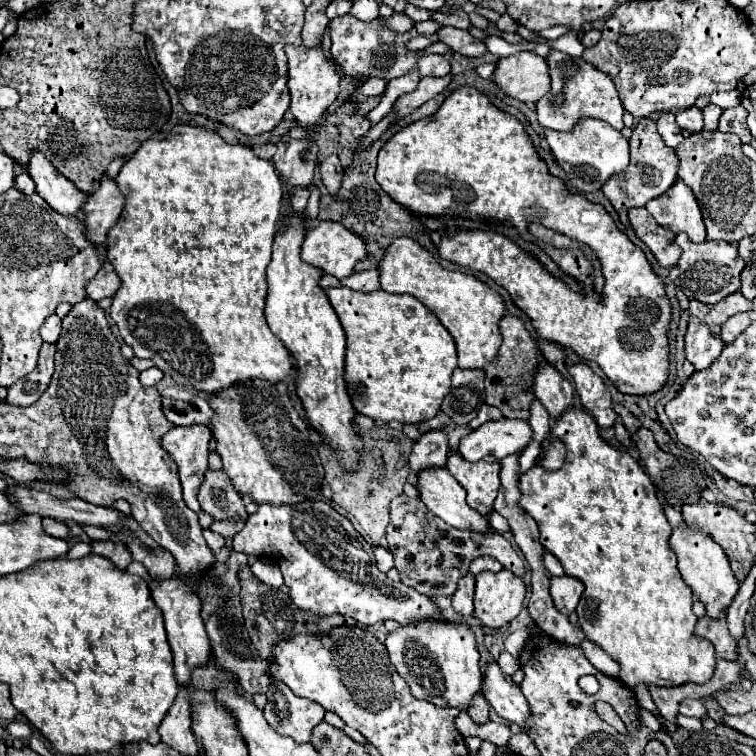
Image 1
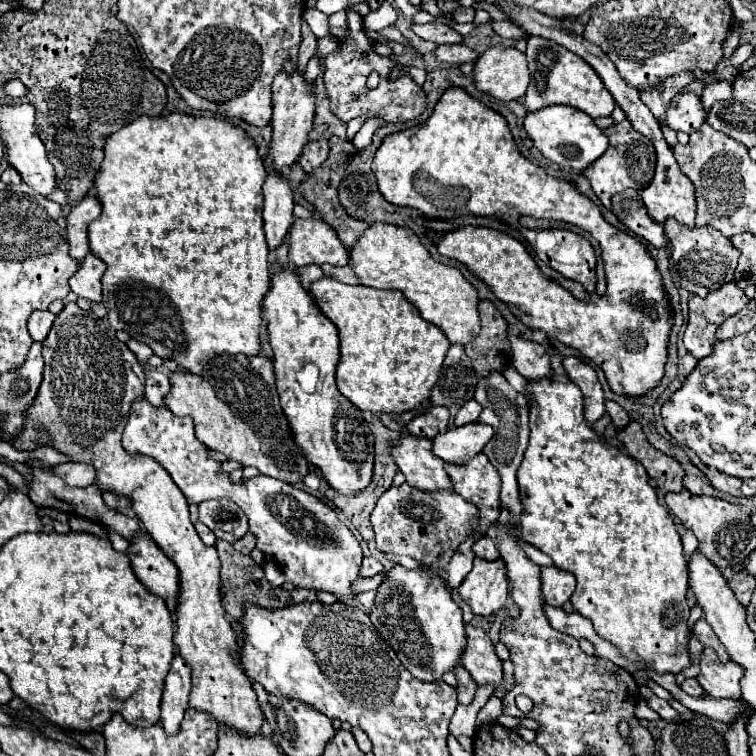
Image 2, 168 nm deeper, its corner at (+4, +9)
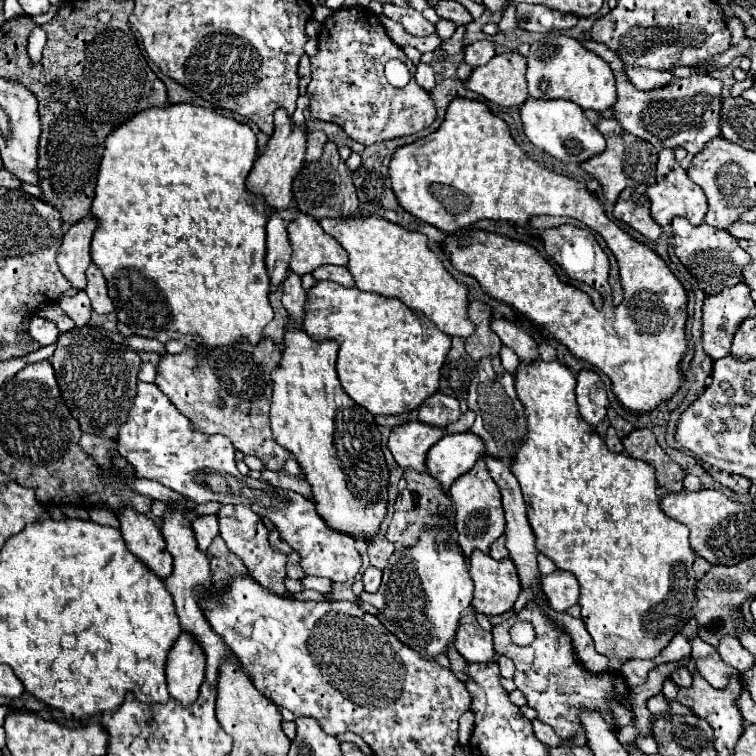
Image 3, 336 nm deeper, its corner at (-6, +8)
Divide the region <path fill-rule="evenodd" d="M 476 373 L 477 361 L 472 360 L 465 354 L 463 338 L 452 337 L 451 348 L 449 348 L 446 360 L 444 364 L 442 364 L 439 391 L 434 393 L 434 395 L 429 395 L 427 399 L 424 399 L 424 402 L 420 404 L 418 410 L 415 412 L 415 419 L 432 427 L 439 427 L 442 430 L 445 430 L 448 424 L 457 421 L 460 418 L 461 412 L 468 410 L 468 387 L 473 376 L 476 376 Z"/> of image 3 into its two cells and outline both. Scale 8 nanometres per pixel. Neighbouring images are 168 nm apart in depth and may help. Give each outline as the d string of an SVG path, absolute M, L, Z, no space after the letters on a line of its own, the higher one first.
M461 337L451 338L446 360L442 364L439 390L459 401L461 412L468 410L467 393L469 383L477 373L477 361L465 354L465 343Z
M440 390L429 395L415 412L415 419L426 425L445 430L447 425L460 418L459 401L451 395L444 395Z

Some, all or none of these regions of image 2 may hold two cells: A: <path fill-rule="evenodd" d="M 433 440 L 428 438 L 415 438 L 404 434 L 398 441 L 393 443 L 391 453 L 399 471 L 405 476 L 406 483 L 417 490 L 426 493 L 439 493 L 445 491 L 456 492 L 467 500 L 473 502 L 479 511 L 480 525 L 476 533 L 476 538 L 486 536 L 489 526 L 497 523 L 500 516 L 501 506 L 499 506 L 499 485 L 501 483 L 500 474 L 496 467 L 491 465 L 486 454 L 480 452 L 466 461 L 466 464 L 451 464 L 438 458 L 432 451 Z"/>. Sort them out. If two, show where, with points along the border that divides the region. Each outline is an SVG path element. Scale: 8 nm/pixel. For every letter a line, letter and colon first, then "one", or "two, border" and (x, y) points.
A: two, border (445, 462), (443, 466), (453, 483), (455, 491)

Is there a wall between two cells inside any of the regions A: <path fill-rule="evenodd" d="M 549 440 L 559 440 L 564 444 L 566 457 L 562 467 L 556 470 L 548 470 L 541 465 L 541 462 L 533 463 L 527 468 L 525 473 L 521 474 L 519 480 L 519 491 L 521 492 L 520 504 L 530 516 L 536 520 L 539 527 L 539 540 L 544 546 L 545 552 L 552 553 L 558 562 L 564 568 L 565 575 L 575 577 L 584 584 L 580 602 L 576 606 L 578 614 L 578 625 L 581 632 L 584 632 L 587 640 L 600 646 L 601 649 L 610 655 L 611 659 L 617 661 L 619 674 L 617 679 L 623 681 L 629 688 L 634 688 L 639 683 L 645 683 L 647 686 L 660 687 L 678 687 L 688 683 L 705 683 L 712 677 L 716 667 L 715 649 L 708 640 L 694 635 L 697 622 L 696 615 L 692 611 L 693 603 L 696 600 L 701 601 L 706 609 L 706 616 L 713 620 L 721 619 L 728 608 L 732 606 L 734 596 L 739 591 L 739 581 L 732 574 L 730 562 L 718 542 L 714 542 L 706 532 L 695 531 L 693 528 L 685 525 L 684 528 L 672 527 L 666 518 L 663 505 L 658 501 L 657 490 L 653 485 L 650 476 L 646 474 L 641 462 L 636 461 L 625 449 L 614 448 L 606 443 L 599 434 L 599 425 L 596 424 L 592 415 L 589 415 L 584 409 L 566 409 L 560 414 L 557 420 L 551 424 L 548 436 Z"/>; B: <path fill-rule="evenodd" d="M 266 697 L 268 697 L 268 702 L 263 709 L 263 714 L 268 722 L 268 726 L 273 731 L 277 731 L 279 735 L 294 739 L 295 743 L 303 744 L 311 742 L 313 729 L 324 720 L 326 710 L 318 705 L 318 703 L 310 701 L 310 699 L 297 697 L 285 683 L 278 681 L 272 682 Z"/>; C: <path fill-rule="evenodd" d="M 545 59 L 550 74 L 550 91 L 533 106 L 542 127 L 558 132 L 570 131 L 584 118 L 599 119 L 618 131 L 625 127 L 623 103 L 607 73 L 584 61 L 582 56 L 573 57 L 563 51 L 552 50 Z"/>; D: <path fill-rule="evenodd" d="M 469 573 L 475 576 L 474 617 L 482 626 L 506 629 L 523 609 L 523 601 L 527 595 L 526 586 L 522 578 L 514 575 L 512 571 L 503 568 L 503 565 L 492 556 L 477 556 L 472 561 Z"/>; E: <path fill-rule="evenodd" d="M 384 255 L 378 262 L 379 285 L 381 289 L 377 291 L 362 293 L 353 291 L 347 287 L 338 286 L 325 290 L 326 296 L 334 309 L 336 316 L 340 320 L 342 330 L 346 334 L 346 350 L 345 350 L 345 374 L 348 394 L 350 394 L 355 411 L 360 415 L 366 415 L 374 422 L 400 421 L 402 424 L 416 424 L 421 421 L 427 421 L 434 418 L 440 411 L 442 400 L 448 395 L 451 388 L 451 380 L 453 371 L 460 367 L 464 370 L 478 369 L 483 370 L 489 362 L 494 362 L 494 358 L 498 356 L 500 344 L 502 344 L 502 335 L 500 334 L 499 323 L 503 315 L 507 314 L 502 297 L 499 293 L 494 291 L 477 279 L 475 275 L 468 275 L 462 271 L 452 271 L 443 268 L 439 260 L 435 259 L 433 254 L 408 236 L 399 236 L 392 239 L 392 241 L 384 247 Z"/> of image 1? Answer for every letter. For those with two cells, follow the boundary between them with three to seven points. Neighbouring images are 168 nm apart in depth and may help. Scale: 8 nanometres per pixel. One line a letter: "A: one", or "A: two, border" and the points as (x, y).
A: two, border (673, 527), (669, 537), (669, 544), (675, 554), (676, 565), (681, 579), (695, 598)
B: one
C: one
D: two, border (503, 568), (497, 572), (482, 570), (475, 576)
E: two, border (381, 289), (387, 292), (412, 294), (434, 315), (448, 331), (455, 343), (457, 366)

